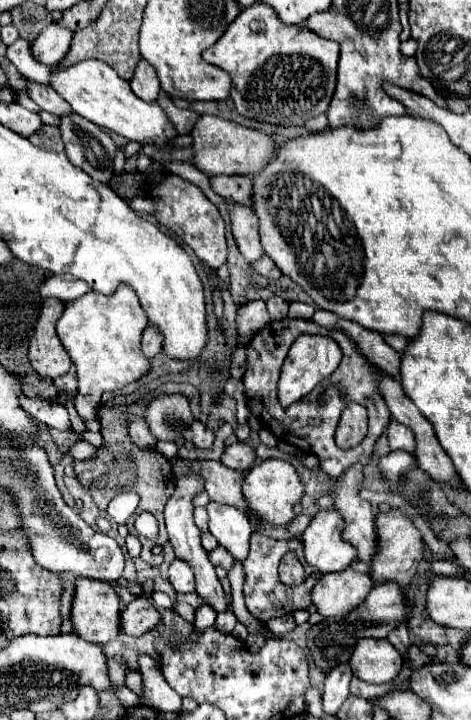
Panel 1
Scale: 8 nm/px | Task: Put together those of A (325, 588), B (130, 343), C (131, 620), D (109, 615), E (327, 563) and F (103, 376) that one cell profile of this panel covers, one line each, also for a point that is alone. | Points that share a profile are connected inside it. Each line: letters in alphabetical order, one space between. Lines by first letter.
A
B F
C
D
E

